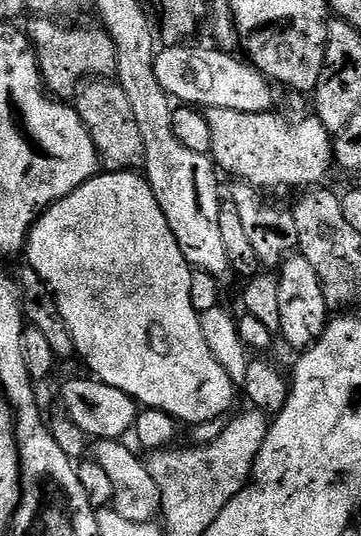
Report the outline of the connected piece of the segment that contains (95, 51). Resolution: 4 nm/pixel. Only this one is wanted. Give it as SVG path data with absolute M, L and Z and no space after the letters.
M33 19L33 22L27 25L29 39L37 50L37 62L41 68L41 77L45 80L45 88L54 97L72 98L86 79L116 78L115 43L104 28L64 29L61 25L64 24L53 19Z

